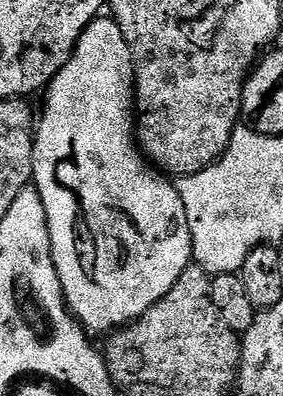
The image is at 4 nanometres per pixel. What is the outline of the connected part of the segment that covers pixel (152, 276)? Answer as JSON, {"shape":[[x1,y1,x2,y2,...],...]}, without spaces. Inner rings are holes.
{"shape":[[98,17,87,25,43,98,45,112,40,112,33,140,33,183,47,213,51,262,72,318,86,332,112,333,162,299,193,257,193,238,177,188,154,170,135,138,133,58,115,20]]}

